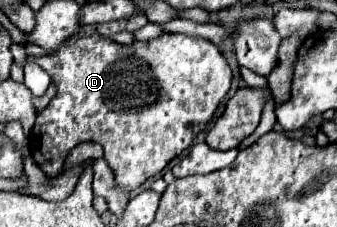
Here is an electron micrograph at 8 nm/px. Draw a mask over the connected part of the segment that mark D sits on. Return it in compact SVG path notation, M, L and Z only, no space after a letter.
M162 34L162 38L154 38L154 40L148 40L148 42L134 42L130 48L122 46L122 44L114 44L108 38L84 38L84 36L78 36L74 40L64 42L56 50L56 54L52 54L52 56L34 58L32 54L26 54L26 60L40 64L52 76L52 80L56 82L56 90L58 90L56 96L50 100L50 104L36 116L36 124L34 124L32 134L30 134L30 152L32 152L34 162L40 166L40 170L46 176L54 178L54 176L58 176L64 170L66 156L68 156L68 152L74 146L78 146L82 142L96 142L96 144L100 144L104 148L104 160L108 162L110 170L114 172L116 186L120 190L124 190L124 192L132 192L132 190L140 188L148 178L160 174L170 164L170 160L174 160L176 156L180 156L192 144L192 140L206 128L206 124L214 116L218 104L228 94L230 82L232 82L232 70L230 70L226 58L220 54L220 50L210 40L206 40L206 38L194 38L194 36L184 36L184 34Z

